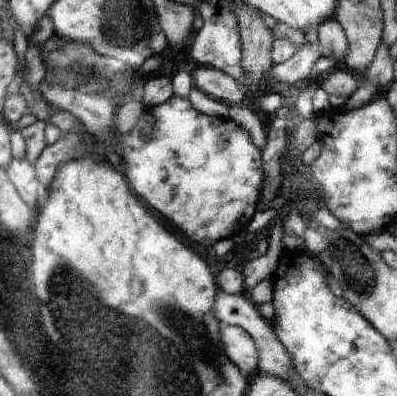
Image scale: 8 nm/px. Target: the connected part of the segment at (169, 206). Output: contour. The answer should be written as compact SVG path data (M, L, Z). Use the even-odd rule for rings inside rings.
M173 95L168 101L161 103L160 105L148 106L144 109L144 113L141 115L139 122L134 126L134 129L129 134L124 134L119 139L119 153L123 158L124 165L126 165L126 177L128 177L128 183L132 185L132 189L142 197L144 195L144 201L156 209L160 215L166 215L166 219L170 219L178 229L182 225L182 231L186 233L188 239L192 239L194 243L200 243L200 245L213 245L220 239L228 239L232 235L238 235L242 233L254 213L256 213L256 203L258 203L258 195L260 195L260 187L262 187L262 179L264 179L264 169L262 169L262 150L258 149L254 142L251 140L250 134L239 125L236 125L234 121L228 118L216 119L212 116L203 114L190 104L188 98L181 98ZM212 219L214 219L214 225L220 227L220 229L212 229Z

